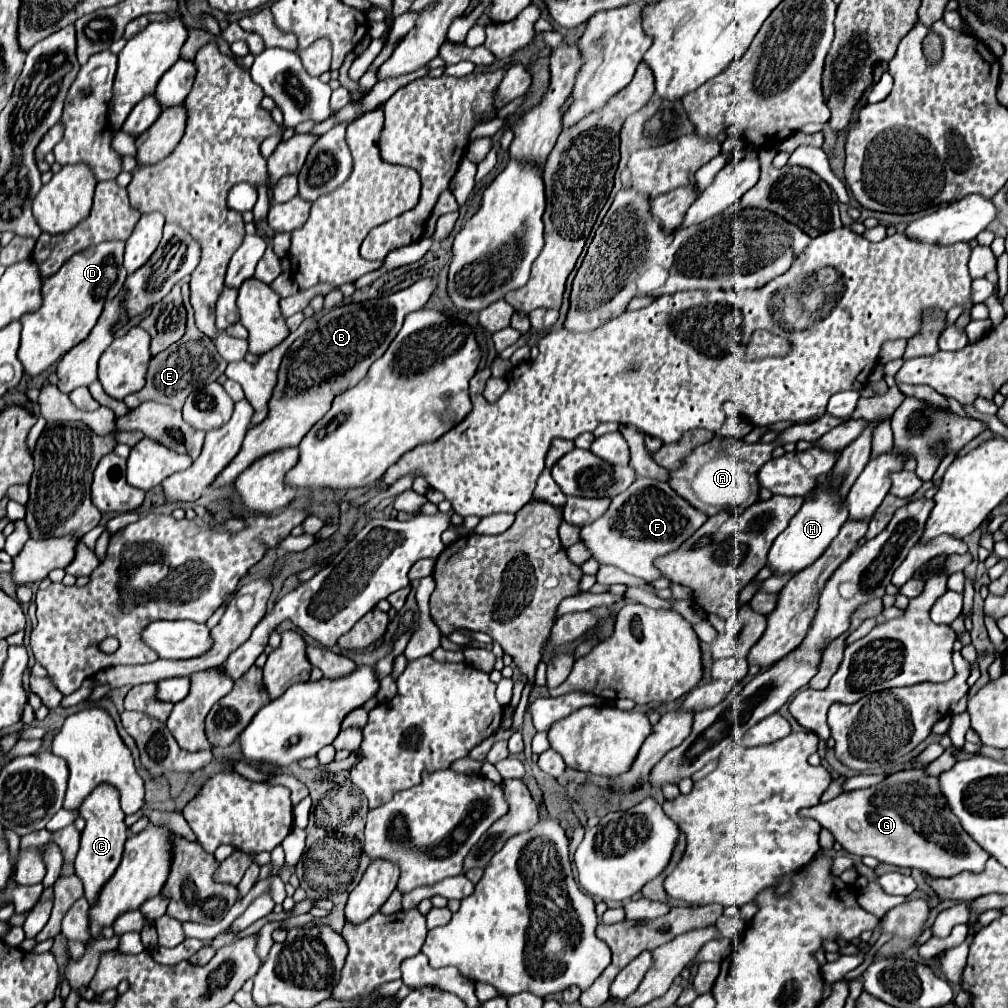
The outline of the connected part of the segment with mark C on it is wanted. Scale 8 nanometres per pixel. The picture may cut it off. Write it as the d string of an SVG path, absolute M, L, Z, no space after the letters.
M105 785L97 787L85 799L85 805L81 805L81 817L85 819L87 825L81 833L81 847L79 847L79 853L77 853L75 871L77 871L77 877L85 885L85 899L93 907L97 903L99 891L113 877L113 871L117 871L121 857L123 857L125 841L127 841L127 827L123 823L125 813L119 807L117 791L113 791L113 787L105 787Z

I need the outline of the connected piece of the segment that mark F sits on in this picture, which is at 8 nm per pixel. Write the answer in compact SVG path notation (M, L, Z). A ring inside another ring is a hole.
M639 477L629 491L611 499L609 509L597 521L581 527L579 539L601 565L613 565L649 583L661 577L653 567L653 559L675 551L681 541L685 541L705 521L705 515L701 515L701 511L693 511L689 503L681 501L665 481Z

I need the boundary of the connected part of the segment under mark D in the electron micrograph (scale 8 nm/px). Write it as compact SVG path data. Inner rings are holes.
M105 241L93 245L75 253L55 275L43 281L43 305L39 311L25 313L21 317L23 331L19 361L29 375L39 375L49 365L59 361L59 357L63 357L69 349L87 339L91 329L97 325L105 303L117 297L125 283L127 273L123 269L123 249L125 241Z

